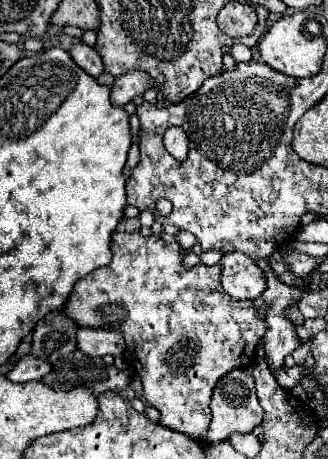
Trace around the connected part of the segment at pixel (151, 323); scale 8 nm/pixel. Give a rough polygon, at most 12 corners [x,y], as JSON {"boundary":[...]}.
{"boundary":[[113,235],[65,315],[121,331],[161,425],[207,441],[265,321],[219,265]]}

